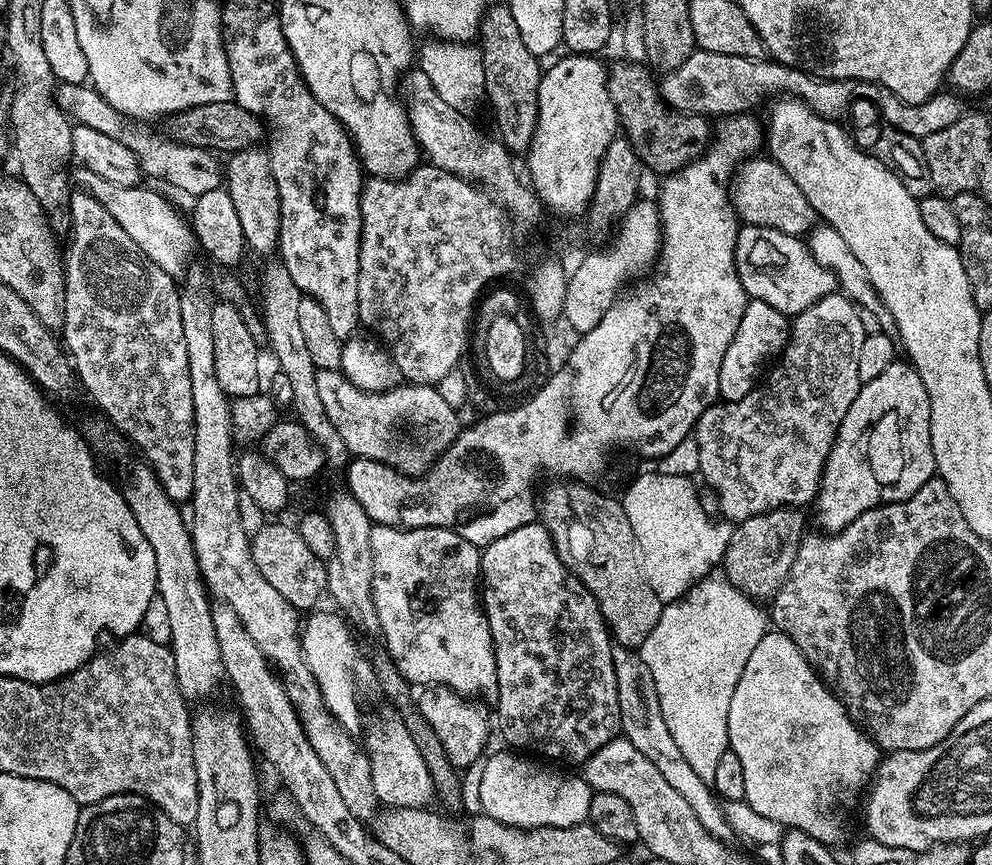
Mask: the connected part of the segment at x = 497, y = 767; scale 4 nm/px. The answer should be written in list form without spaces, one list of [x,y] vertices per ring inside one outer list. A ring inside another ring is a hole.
[[[512,750],[496,752],[484,760],[482,770],[482,813],[510,826],[530,828],[565,828],[583,824],[588,819],[593,791],[583,775],[567,776],[555,772],[547,763]]]

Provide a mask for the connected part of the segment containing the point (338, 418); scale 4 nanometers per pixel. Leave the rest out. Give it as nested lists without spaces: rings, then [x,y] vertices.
[[[317,368],[318,399],[326,409],[334,430],[342,434],[349,453],[361,460],[373,460],[404,476],[423,476],[454,442],[462,423],[452,404],[433,385],[401,383],[384,392],[367,392],[335,368]]]

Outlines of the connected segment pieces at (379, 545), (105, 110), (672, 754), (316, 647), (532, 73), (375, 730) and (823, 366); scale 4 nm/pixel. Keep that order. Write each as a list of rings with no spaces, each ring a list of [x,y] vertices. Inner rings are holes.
[[[377,524],[370,530],[370,550],[374,556],[372,593],[378,610],[379,635],[384,636],[383,647],[401,675],[413,686],[441,684],[465,698],[495,697],[496,659],[478,591],[482,580],[481,549],[448,528],[391,528]]]
[[[87,83],[82,84],[60,84],[54,93],[56,107],[64,112],[69,121],[90,126],[93,130],[99,130],[100,133],[114,138],[134,158],[138,158],[140,171],[145,177],[153,176],[156,180],[165,180],[172,188],[177,188],[180,192],[185,192],[189,198],[195,198],[206,194],[206,190],[214,190],[221,187],[222,184],[222,164],[213,153],[207,148],[195,148],[179,144],[177,140],[169,138],[167,135],[155,136],[150,132],[147,125],[141,124],[141,121],[134,120],[130,116],[122,115],[102,94],[98,94],[96,89]]]
[[[613,647],[612,657],[614,658],[614,678],[618,682],[618,714],[620,715],[620,732],[623,739],[629,740],[634,746],[634,750],[639,750],[650,762],[654,762],[658,774],[686,798],[690,810],[698,818],[702,826],[714,838],[728,842],[733,839],[730,822],[724,817],[724,809],[718,799],[711,783],[698,778],[682,758],[682,750],[678,750],[678,742],[670,734],[670,729],[666,726],[666,718],[662,718],[662,706],[658,706],[658,690],[654,686],[654,674],[646,666],[646,662],[641,658],[639,651],[631,648]]]
[[[313,611],[309,615],[313,616],[303,621],[300,630],[300,649],[304,652],[308,669],[312,671],[318,682],[324,705],[347,732],[355,733],[361,727],[360,700],[356,697],[356,667],[360,662],[362,664],[360,648],[352,637],[353,629],[349,627],[343,616],[335,611],[332,611],[333,613],[320,611]]]
[[[493,2],[489,6],[480,23],[478,47],[485,70],[484,95],[486,104],[496,115],[496,128],[500,131],[498,139],[513,154],[527,153],[538,126],[538,86],[542,64],[537,56],[526,50],[507,3]]]
[[[391,711],[376,716],[363,729],[366,755],[370,762],[370,770],[374,778],[374,794],[377,801],[385,809],[389,808],[424,808],[434,800],[432,779],[428,773],[426,762],[414,746],[414,738],[410,730],[402,722],[402,718]]]
[[[839,291],[832,292],[829,296],[824,296],[818,302],[814,302],[814,306],[802,310],[794,317],[790,324],[788,345],[780,353],[778,363],[757,383],[754,391],[746,394],[746,398],[742,398],[738,402],[717,402],[706,409],[696,420],[694,435],[698,442],[699,475],[704,476],[705,482],[712,487],[712,492],[716,495],[716,504],[720,507],[721,514],[725,516],[721,516],[725,521],[739,522],[746,518],[754,518],[754,514],[766,514],[775,508],[803,509],[804,504],[811,505],[815,501],[816,491],[820,488],[820,479],[826,466],[826,458],[836,440],[842,418],[846,418],[846,410],[850,410],[850,402],[854,402],[861,386],[858,378],[858,350],[862,350],[864,337],[865,332],[859,317],[859,307]]]

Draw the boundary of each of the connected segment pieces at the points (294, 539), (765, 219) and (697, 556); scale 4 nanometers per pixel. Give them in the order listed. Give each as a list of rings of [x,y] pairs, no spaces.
[[[265,522],[257,532],[251,533],[252,558],[254,566],[258,566],[258,574],[286,598],[298,610],[312,610],[317,607],[320,595],[325,595],[328,583],[326,582],[327,563],[320,560],[306,546],[296,526],[292,524],[272,524]]]
[[[749,158],[739,165],[735,176],[732,178],[730,185],[730,199],[732,202],[732,211],[736,213],[741,221],[744,220],[748,224],[753,224],[753,229],[782,230],[787,236],[803,237],[805,234],[817,227],[818,217],[814,206],[810,206],[810,202],[806,200],[806,194],[802,194],[802,190],[798,190],[798,185],[793,182],[788,174],[782,170],[782,166],[778,166],[776,161],[771,158]]]
[[[652,470],[634,477],[632,485],[622,495],[646,582],[650,590],[665,602],[687,597],[688,591],[706,574],[713,572],[726,554],[729,525],[724,522],[715,524],[704,513],[700,496],[692,483],[687,476]]]

